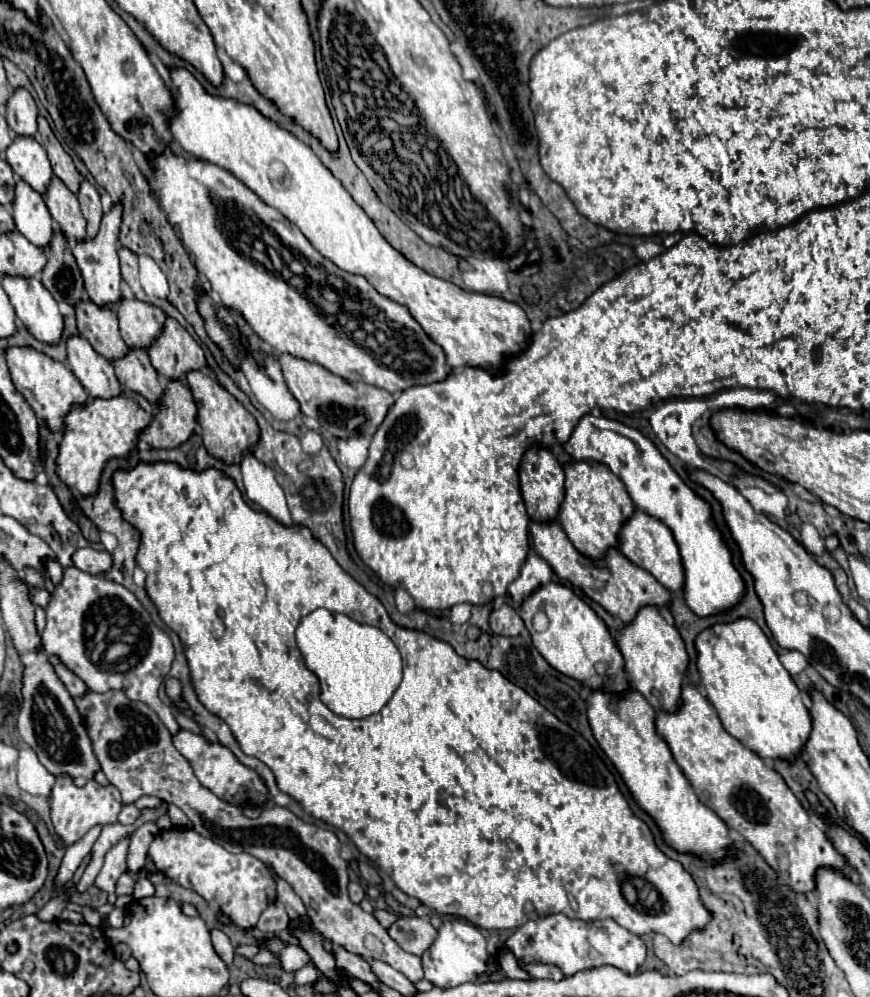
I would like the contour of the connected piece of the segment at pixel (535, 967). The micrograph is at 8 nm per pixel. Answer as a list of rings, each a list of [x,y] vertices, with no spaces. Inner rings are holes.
[[[521,960],[521,968],[527,970],[531,978],[551,978],[551,980],[563,978],[563,972],[553,964],[537,964],[537,962],[523,962]]]

